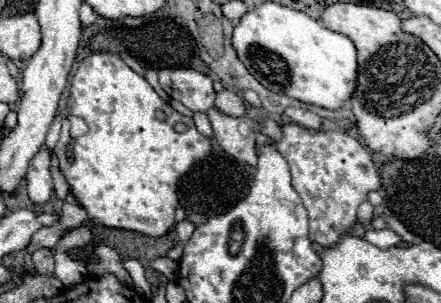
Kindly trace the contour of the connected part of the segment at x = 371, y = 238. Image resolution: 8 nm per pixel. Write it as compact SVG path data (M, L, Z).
M368 230L366 234L364 234L364 238L368 240L368 242L372 242L374 246L378 246L378 248L392 248L392 246L396 246L402 238L398 236L398 234L394 234L392 230Z

